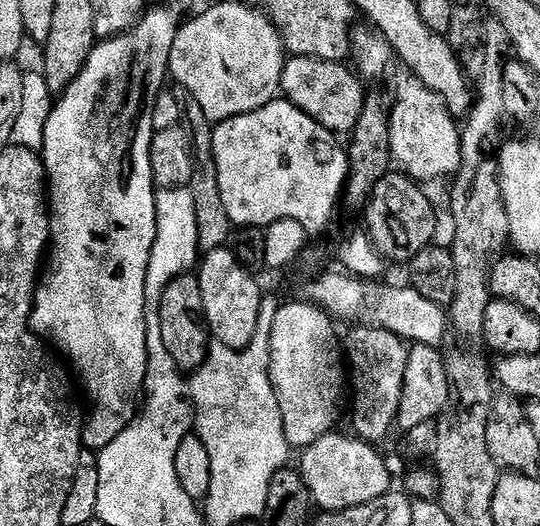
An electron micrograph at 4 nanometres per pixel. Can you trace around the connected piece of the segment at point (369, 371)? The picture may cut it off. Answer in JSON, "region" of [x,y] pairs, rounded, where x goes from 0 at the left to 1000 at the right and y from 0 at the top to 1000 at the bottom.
{"region":[[[661,616],[635,650],[635,673],[643,683],[643,703],[650,713],[650,749],[654,741],[654,817],[652,823],[670,840],[706,844],[706,838],[731,817],[735,783],[746,753],[746,722],[754,707],[754,684],[759,660],[752,644],[741,643],[731,631],[711,627],[700,620]]]}

